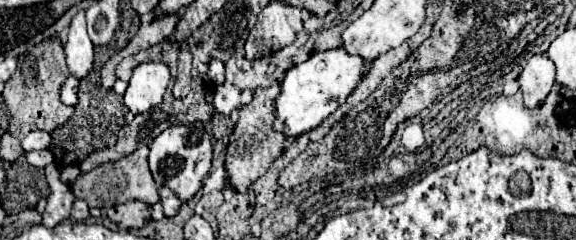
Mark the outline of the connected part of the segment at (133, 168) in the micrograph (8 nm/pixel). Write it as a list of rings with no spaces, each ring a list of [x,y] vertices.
[[[141,147],[135,153],[123,157],[119,161],[115,161],[115,163],[103,163],[97,169],[81,175],[71,185],[75,197],[85,199],[89,207],[111,207],[111,205],[127,203],[131,199],[143,201],[147,205],[155,205],[159,201],[159,191],[157,191],[157,185],[153,181],[151,171],[149,171],[147,155],[149,155],[149,147]]]

